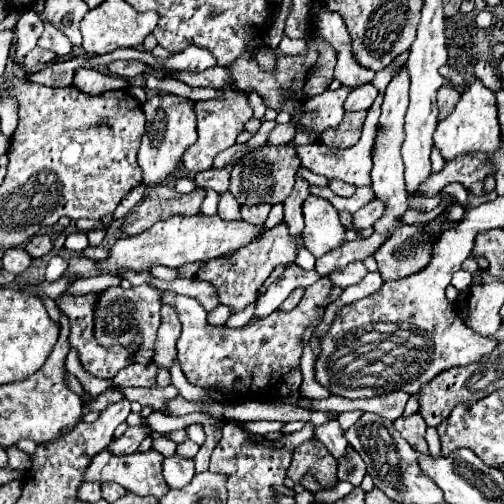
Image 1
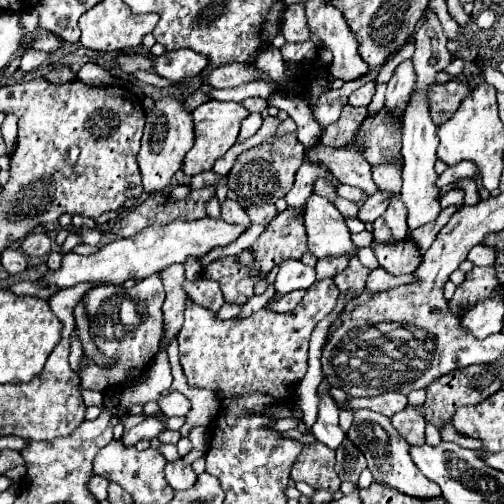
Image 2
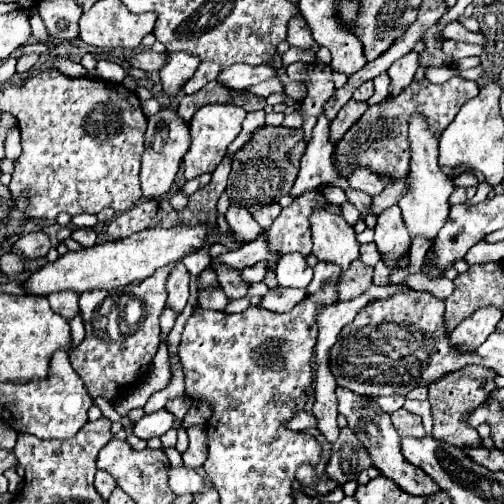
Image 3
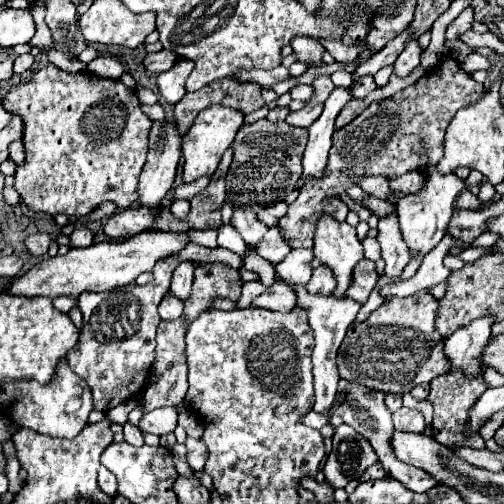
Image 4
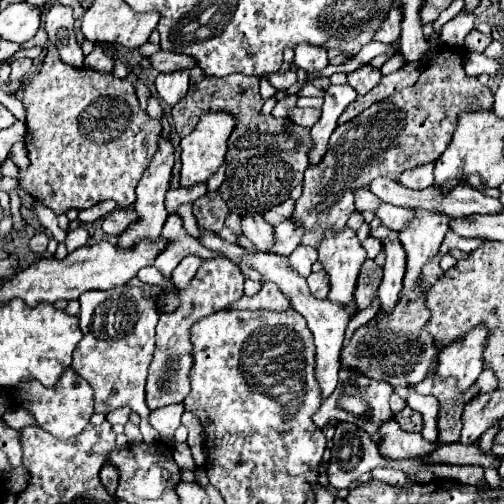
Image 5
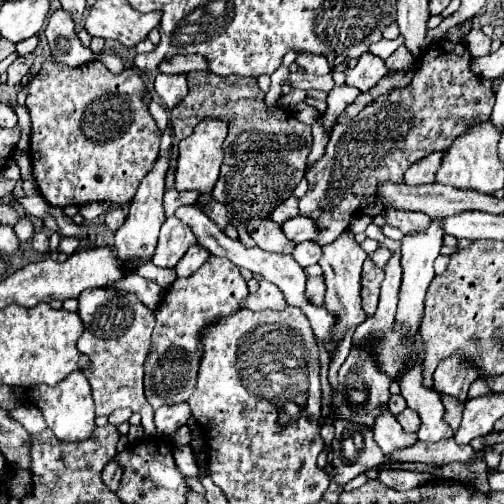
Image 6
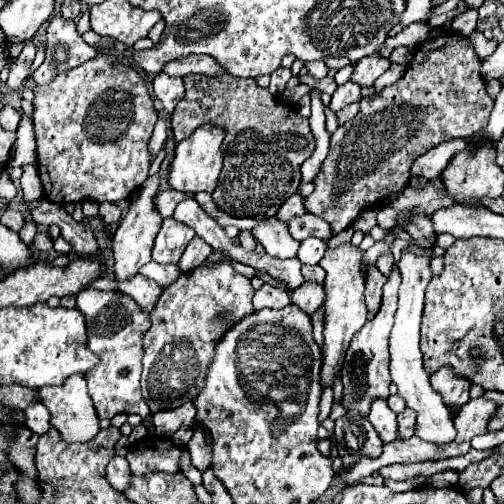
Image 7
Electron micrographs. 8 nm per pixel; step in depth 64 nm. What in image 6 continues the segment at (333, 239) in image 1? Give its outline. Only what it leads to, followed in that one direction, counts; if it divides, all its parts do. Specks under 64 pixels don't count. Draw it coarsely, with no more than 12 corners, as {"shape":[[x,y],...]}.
{"shape":[[344,232],[322,246],[332,358],[366,320],[360,272],[368,254]]}

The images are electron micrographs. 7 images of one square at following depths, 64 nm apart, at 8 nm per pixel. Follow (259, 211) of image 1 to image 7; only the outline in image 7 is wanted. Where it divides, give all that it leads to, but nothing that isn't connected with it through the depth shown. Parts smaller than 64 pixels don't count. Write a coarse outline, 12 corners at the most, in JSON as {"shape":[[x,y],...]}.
{"shape":[[294,194],[282,204],[276,216],[280,220],[308,214],[304,196]]}

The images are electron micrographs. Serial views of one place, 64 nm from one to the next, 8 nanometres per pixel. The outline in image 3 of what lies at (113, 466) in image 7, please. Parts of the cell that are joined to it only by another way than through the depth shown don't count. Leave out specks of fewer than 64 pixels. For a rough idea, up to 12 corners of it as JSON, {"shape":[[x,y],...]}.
{"shape":[[104,470],[96,472],[94,486],[100,496],[110,498],[116,480]]}

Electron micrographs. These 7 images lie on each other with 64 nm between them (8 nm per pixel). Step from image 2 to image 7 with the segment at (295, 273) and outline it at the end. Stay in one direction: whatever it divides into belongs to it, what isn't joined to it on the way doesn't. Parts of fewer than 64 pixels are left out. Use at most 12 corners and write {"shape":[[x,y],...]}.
{"shape":[[306,238],[298,250],[302,264],[318,264],[326,242]]}

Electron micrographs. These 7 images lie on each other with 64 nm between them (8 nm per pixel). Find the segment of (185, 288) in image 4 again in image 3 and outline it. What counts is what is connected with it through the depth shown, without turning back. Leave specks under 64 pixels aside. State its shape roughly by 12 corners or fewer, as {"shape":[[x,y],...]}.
{"shape":[[176,264],[168,276],[168,306],[182,312],[190,298],[190,272]]}

